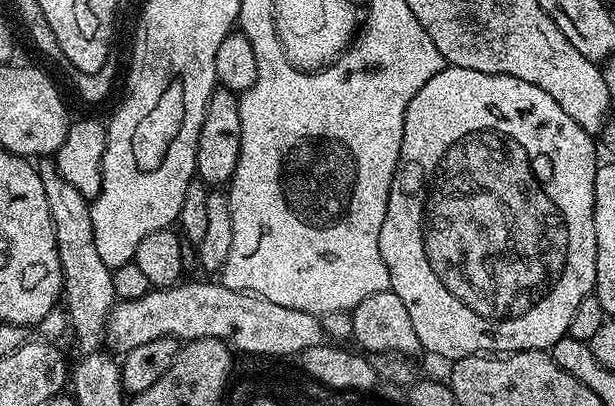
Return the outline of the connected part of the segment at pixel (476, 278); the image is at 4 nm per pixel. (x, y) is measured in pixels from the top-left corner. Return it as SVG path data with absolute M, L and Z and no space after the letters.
M445 66L438 74L434 74L434 78L430 78L430 82L426 82L426 86L422 86L422 90L418 90L418 94L414 94L414 98L410 98L410 106L406 106L406 118L402 126L402 150L398 158L398 166L392 175L392 185L386 202L386 218L382 222L380 231L380 249L382 250L382 262L386 262L386 270L390 274L390 291L398 294L398 298L402 298L402 303L406 305L406 310L410 314L410 323L414 326L414 334L418 334L418 342L425 353L433 352L434 355L448 360L447 362L455 362L464 356L477 354L507 354L522 350L542 352L552 349L554 342L558 342L558 338L568 335L570 318L574 318L574 310L578 310L578 302L582 302L582 298L593 295L596 286L598 242L594 230L594 214L596 213L594 210L594 178L598 159L596 160L595 147L597 148L597 145L594 143L593 135L582 130L574 122L574 118L570 118L570 114L566 114L566 110L562 110L562 106L558 106L558 102L554 102L554 98L550 98L550 94L546 94L546 90L538 90L538 86L534 86L530 82L522 82L522 78L510 78L506 74L482 74L482 70Z

